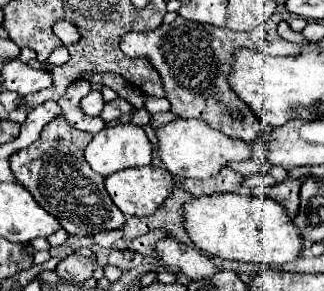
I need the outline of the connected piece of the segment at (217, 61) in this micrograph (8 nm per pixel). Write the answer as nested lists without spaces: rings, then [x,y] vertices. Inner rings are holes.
[[[180,16],[172,24],[162,24],[152,32],[128,32],[120,42],[120,50],[126,56],[150,58],[152,66],[162,78],[166,100],[178,118],[200,118],[210,128],[220,130],[226,136],[252,142],[264,130],[264,122],[260,122],[256,112],[252,112],[250,106],[246,106],[228,84],[232,56],[240,48],[250,48],[274,56],[298,56],[304,48],[308,48],[308,42],[284,40],[274,30],[270,32],[264,26],[260,32],[232,32],[200,22],[188,22]]]

